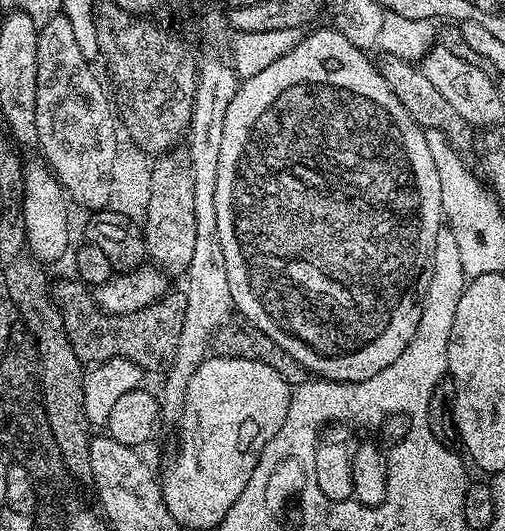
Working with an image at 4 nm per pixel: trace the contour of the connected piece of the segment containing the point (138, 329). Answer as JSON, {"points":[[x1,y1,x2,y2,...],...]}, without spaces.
{"points":[[78,280,54,287,53,297,62,311,69,344,80,362,98,364,114,358,124,358,137,364,144,372,166,372,173,364,177,340,181,340,181,328,185,328,186,293,168,292,145,309,123,315,107,314,99,309,92,291]]}

